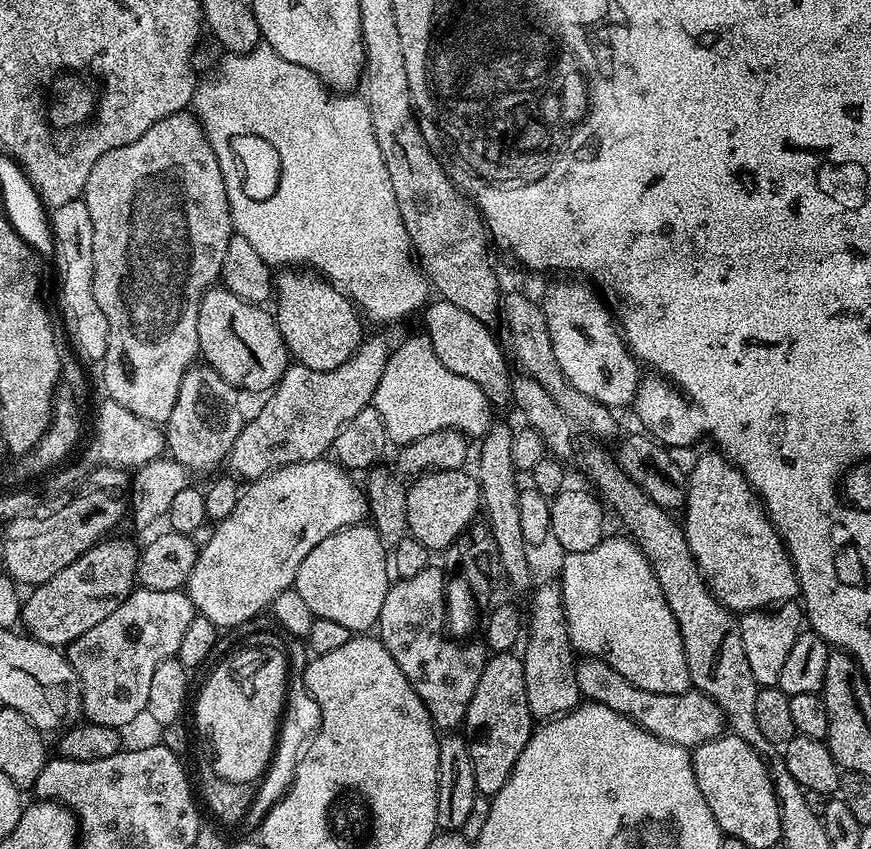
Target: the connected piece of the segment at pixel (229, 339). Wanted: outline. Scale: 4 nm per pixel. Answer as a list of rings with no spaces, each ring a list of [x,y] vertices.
[[[213,286],[208,289],[208,292],[202,298],[202,302],[198,306],[198,342],[200,343],[199,355],[204,356],[203,363],[207,367],[213,368],[214,371],[220,375],[226,382],[230,382],[233,388],[237,390],[243,390],[245,393],[248,392],[264,392],[267,393],[269,390],[276,387],[280,383],[280,379],[284,376],[284,372],[290,366],[290,353],[286,345],[284,345],[284,339],[280,333],[280,327],[277,326],[271,311],[263,312],[264,308],[259,303],[252,303],[250,301],[243,300],[242,298],[235,296],[232,292],[229,292],[223,286]]]

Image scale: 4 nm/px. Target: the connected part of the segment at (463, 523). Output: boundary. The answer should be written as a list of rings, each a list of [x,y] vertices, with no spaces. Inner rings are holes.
[[[468,470],[425,472],[407,485],[408,532],[433,553],[443,553],[464,531],[472,527],[481,511],[479,479]]]

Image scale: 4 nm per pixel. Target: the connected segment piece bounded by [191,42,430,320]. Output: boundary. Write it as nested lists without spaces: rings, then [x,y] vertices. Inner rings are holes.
[[[259,43],[252,52],[221,55],[220,65],[213,76],[199,81],[196,93],[192,95],[191,107],[194,115],[204,128],[210,146],[218,158],[218,166],[222,170],[222,178],[226,182],[226,198],[232,215],[232,226],[235,235],[246,238],[251,246],[269,266],[304,266],[308,264],[319,275],[335,284],[357,309],[369,312],[376,320],[400,320],[410,312],[423,309],[429,303],[430,285],[420,271],[414,259],[412,243],[406,234],[406,226],[402,222],[402,214],[398,214],[398,202],[394,198],[394,186],[390,186],[390,174],[386,174],[386,162],[382,162],[382,150],[378,150],[378,142],[374,138],[372,119],[368,109],[368,101],[356,94],[333,94],[325,88],[320,79],[306,66],[298,66],[294,62],[286,62],[282,54],[278,54],[266,43]]]

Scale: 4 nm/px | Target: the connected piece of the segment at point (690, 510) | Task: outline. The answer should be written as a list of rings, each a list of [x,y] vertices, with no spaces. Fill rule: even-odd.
[[[719,451],[704,452],[692,464],[692,473],[686,476],[686,499],[682,509],[682,527],[684,529],[684,537],[690,546],[690,554],[696,560],[697,566],[700,567],[700,573],[704,575],[705,582],[708,583],[709,590],[714,594],[716,601],[724,608],[728,608],[734,614],[743,614],[745,612],[754,612],[757,610],[767,609],[769,606],[779,606],[785,602],[792,602],[797,599],[800,583],[796,580],[796,571],[792,568],[792,559],[788,557],[788,549],[785,548],[783,540],[780,539],[776,528],[772,525],[772,521],[768,519],[768,514],[764,510],[763,503],[758,499],[748,480],[740,474],[736,468],[733,468],[726,457]]]

